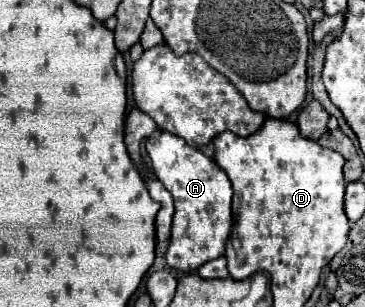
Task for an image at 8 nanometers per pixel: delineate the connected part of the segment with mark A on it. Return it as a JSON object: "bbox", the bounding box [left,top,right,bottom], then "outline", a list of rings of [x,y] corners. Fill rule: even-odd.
{"bbox":[147,130,233,272],"outline":[[[157,130],[147,138],[147,154],[151,166],[163,186],[171,192],[175,200],[175,216],[171,226],[171,240],[167,248],[167,264],[181,272],[195,272],[209,260],[225,254],[227,236],[231,234],[231,202],[233,188],[227,174],[215,164],[213,158],[205,156],[201,150],[187,146],[183,138]]]}

